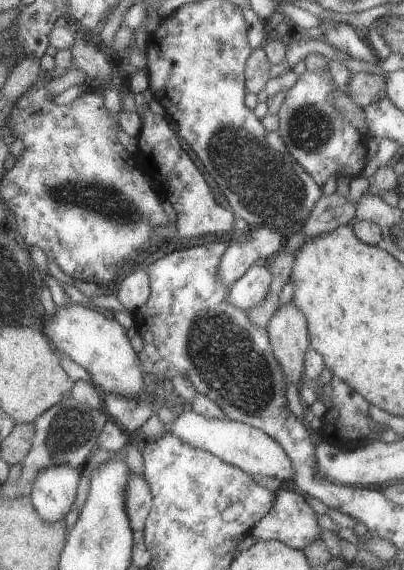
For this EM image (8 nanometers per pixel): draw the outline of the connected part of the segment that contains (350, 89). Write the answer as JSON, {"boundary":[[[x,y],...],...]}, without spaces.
{"boundary":[[[366,71],[351,73],[347,86],[347,94],[361,108],[377,102],[386,96],[385,74],[376,75]]]}

